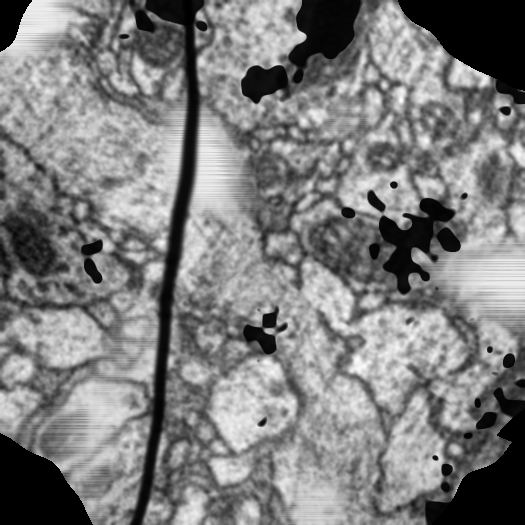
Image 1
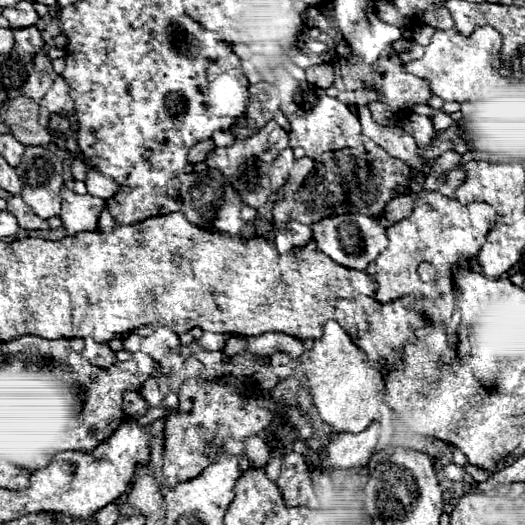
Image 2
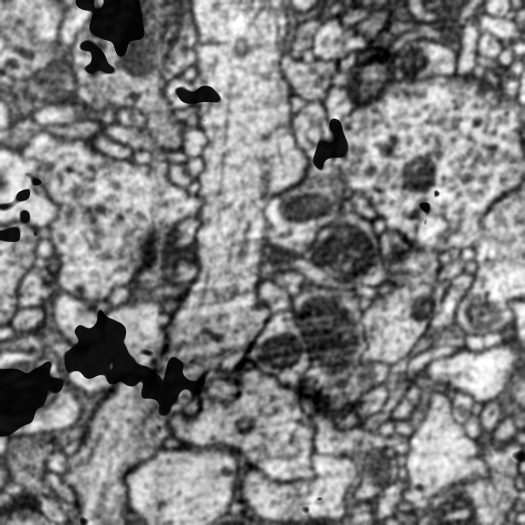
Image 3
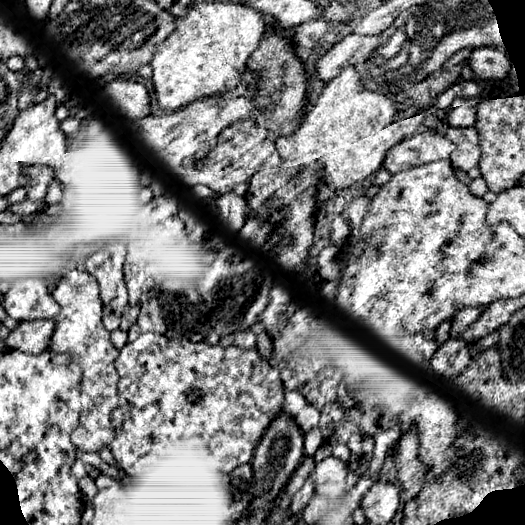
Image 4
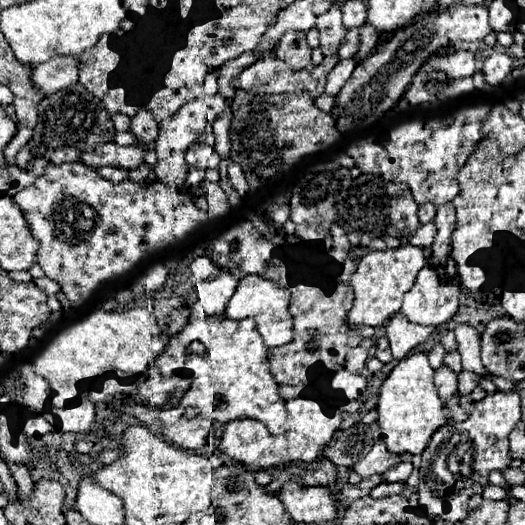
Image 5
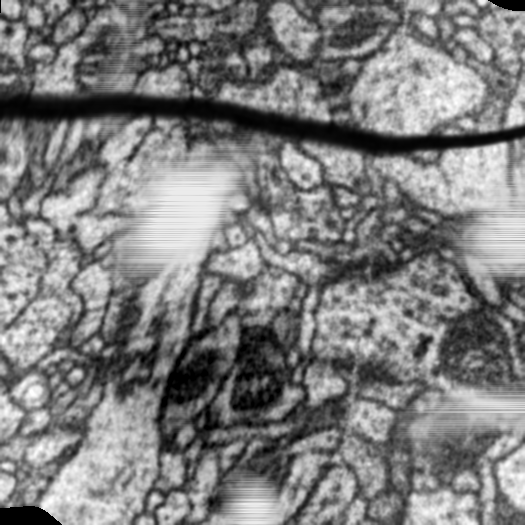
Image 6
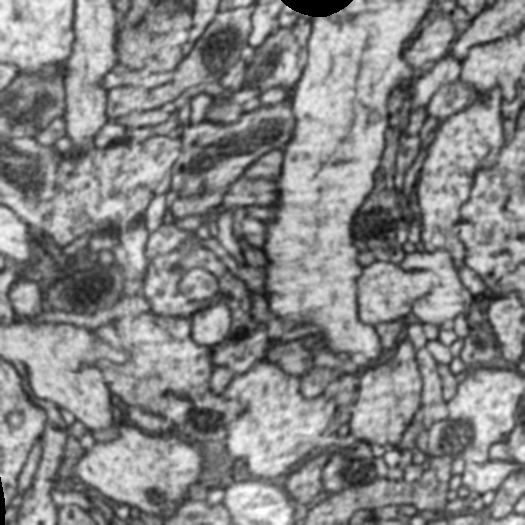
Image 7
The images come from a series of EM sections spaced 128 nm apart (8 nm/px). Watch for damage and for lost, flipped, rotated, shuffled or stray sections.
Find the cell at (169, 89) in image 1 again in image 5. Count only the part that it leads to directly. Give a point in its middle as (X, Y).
(270, 75)

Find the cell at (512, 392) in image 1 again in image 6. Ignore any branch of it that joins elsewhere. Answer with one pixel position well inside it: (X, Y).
(355, 29)

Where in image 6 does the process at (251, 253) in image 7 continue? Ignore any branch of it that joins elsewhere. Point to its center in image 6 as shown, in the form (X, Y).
(238, 201)

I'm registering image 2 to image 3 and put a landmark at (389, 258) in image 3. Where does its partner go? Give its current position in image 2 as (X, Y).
(254, 136)

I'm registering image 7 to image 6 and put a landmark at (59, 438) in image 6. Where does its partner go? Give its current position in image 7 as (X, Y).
(418, 56)

